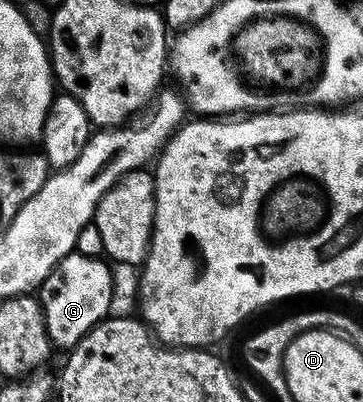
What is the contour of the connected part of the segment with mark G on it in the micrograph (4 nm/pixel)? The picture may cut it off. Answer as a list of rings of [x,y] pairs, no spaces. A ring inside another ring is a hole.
[[[73,253],[62,257],[58,265],[44,279],[38,288],[38,298],[44,306],[44,324],[48,326],[48,337],[57,348],[71,349],[77,347],[102,320],[109,318],[112,307],[112,271],[107,267],[109,264],[103,258],[94,255],[82,255]]]

